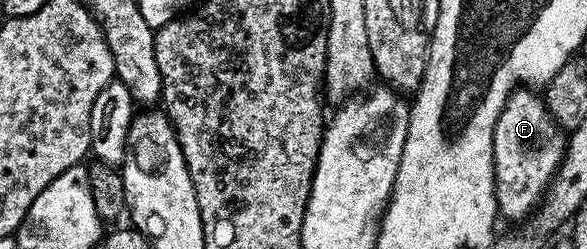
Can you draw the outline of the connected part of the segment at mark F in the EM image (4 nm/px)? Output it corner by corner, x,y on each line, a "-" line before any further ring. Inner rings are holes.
518,88
507,98
500,116
496,120
494,129
494,195
498,201
498,213
504,219
511,218
514,224
521,223
534,213
539,202
542,201
549,185
554,181
559,159
546,158
540,162
536,158
522,158
525,154
555,154
561,156
566,153
567,135
561,126
555,122
541,97
538,98
533,89

